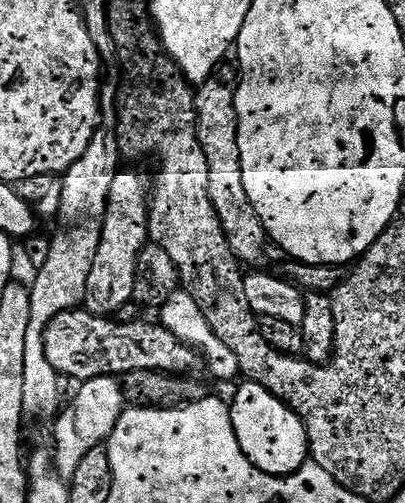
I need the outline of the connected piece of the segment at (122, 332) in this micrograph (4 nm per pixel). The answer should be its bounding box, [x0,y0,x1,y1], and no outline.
[45,307,201,383]

